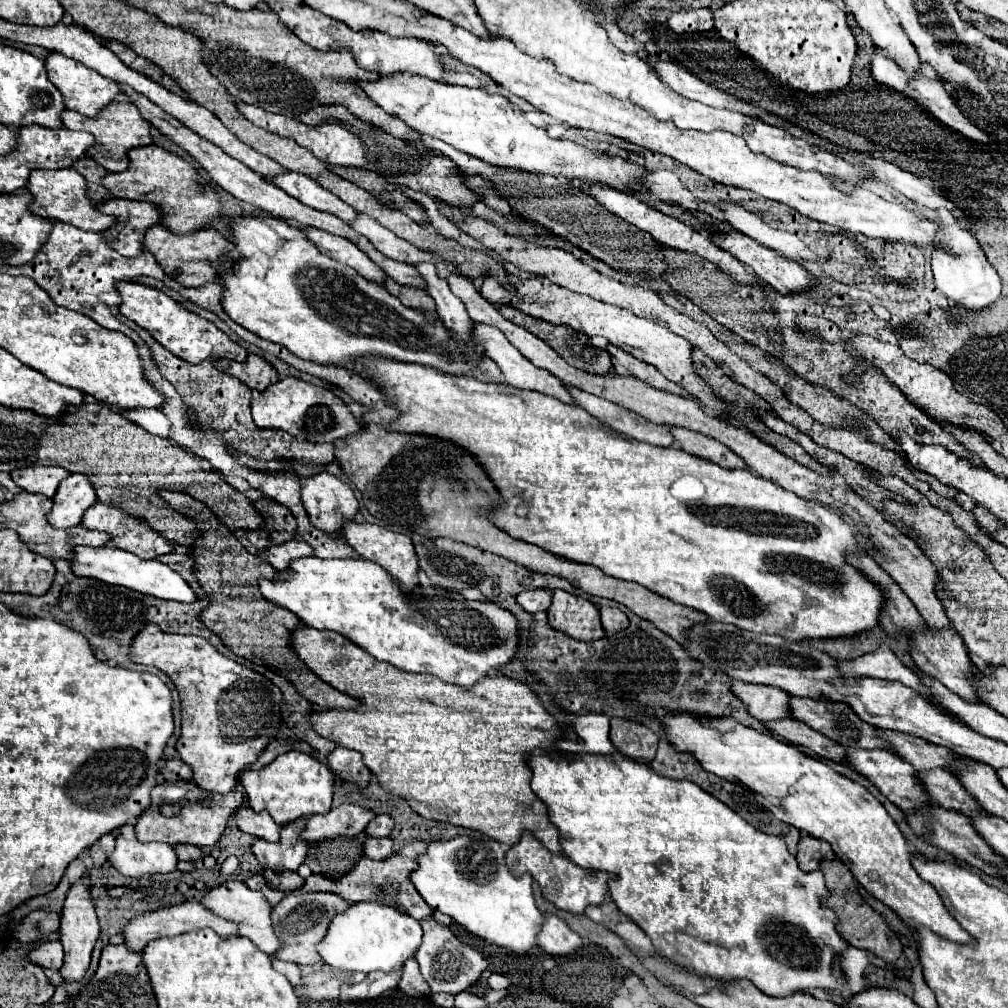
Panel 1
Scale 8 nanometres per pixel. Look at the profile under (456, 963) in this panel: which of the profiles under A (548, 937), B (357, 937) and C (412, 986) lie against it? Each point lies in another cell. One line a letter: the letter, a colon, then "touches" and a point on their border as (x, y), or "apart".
A: apart
B: touches (421, 938)
C: touches (422, 975)

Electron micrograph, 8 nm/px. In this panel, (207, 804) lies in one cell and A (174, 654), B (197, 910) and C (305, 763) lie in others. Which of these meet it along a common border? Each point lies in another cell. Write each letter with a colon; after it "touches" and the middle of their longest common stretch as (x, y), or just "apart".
A: touches (212, 791)
B: apart
C: touches (244, 794)

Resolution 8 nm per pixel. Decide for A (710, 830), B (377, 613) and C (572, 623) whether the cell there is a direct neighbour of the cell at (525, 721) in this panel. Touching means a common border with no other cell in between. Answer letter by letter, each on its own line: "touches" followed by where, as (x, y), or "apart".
A: touches (540, 799)
B: touches (390, 663)
C: apart

